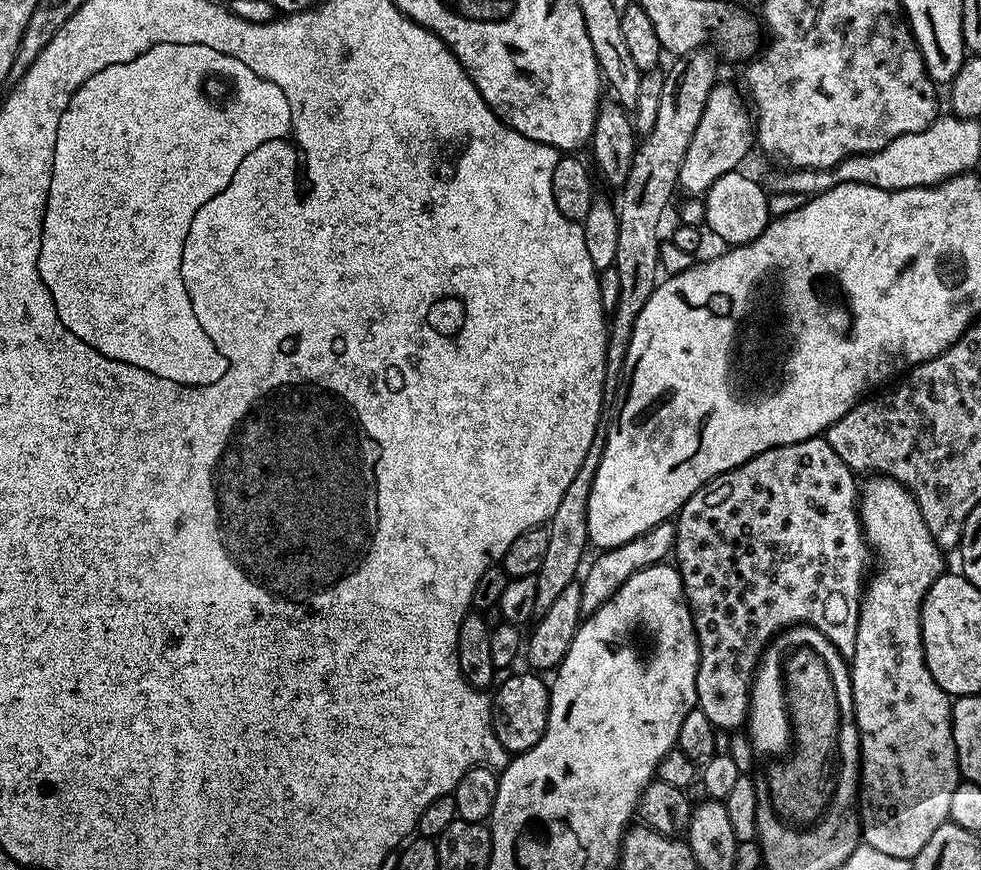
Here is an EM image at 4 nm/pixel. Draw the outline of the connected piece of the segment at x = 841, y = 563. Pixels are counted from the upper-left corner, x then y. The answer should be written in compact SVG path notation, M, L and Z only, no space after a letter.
M811 436L808 440L802 442L794 442L786 446L778 446L777 448L767 448L762 454L758 454L754 458L750 458L742 466L738 466L729 472L723 472L721 476L716 476L709 482L703 484L700 489L689 498L684 507L680 509L675 517L676 525L676 547L674 549L674 560L680 570L682 578L682 586L684 587L684 596L688 600L688 605L692 611L692 621L696 627L696 637L698 638L698 646L700 647L700 657L698 658L698 678L696 679L696 708L706 714L706 718L716 730L722 728L740 728L745 727L748 718L748 707L750 706L750 694L752 693L752 677L756 674L756 665L760 663L760 657L763 656L765 648L772 643L773 639L780 635L785 628L791 628L797 624L808 624L811 628L816 628L822 634L826 634L826 638L830 638L830 642L834 642L834 646L845 658L850 658L854 654L854 642L858 642L858 618L860 617L860 602L864 599L864 590L866 587L866 577L869 575L868 556L870 560L870 549L868 547L868 539L864 537L864 527L860 524L860 510L858 507L858 480L852 469L846 466L846 462L842 462L842 458L838 458L838 454L834 454L834 450L828 445L827 439L820 436Z

